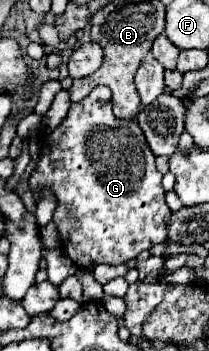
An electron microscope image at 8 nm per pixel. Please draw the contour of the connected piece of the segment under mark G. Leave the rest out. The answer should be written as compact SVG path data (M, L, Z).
M97 86L97 88L91 90L91 94L89 94L85 100L81 100L81 102L77 102L77 104L71 104L71 110L69 110L67 118L55 128L55 132L43 136L39 144L41 144L39 164L37 164L35 172L31 174L29 184L31 184L31 190L33 190L35 198L37 198L37 192L43 190L43 188L49 188L49 190L57 196L59 206L57 206L57 210L55 210L55 214L53 214L53 222L57 224L57 228L59 228L59 232L61 232L63 250L65 250L65 254L73 260L75 266L85 268L85 270L91 270L91 268L95 268L97 264L125 264L127 260L137 258L139 252L151 250L155 244L161 244L161 242L167 240L167 224L169 224L169 218L171 218L171 208L169 208L167 202L165 202L165 190L163 190L163 186L161 186L161 178L163 178L163 176L161 176L161 172L155 168L155 156L153 156L151 148L147 146L147 140L145 140L139 124L133 122L133 120L117 120L117 118L113 116L113 110L111 110L111 90L109 90L107 86Z

